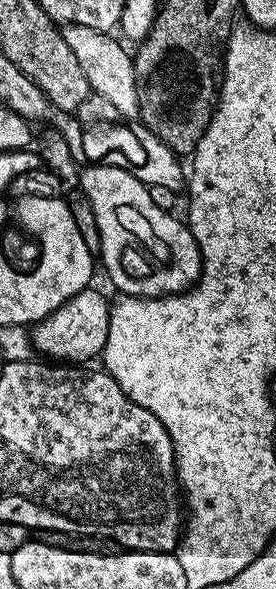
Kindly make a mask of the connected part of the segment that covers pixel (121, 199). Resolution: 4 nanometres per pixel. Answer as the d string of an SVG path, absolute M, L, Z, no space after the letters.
M119 163L107 164L88 164L80 172L79 189L87 196L89 203L93 203L93 215L97 215L97 231L101 231L98 256L103 257L108 279L119 288L120 294L129 297L168 297L174 293L186 293L203 272L203 256L190 228L180 218L179 222L174 212L161 211L161 207L157 207L149 196L148 186L139 182L131 169Z

